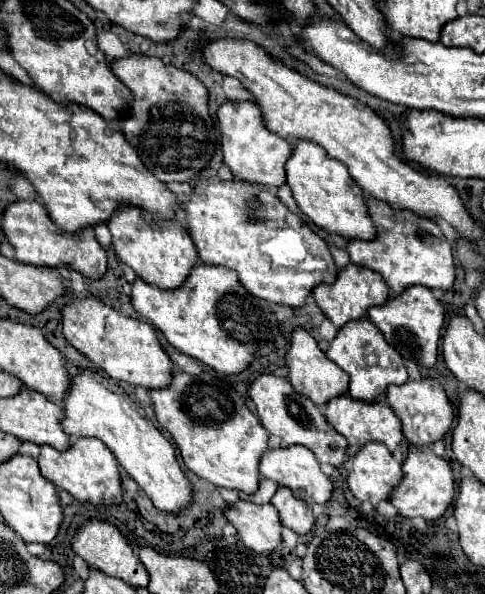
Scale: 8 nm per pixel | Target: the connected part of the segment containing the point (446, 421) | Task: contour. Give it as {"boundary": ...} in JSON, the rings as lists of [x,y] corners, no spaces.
{"boundary":[[[417,379],[417,381],[407,381],[403,385],[387,387],[387,403],[393,407],[395,415],[399,417],[405,439],[417,447],[443,439],[443,435],[451,429],[451,423],[455,419],[453,407],[443,387],[435,379]]]}

